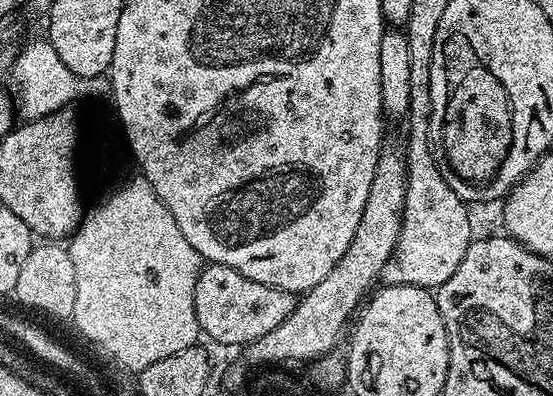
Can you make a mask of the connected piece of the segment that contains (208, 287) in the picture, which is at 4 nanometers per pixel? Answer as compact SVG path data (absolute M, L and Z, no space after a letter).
M218 262L202 265L201 274L195 284L195 316L198 327L209 338L222 342L225 348L237 346L244 348L249 342L267 336L271 328L279 328L287 316L297 306L298 299L286 290L271 288L267 284L252 282L235 268Z

